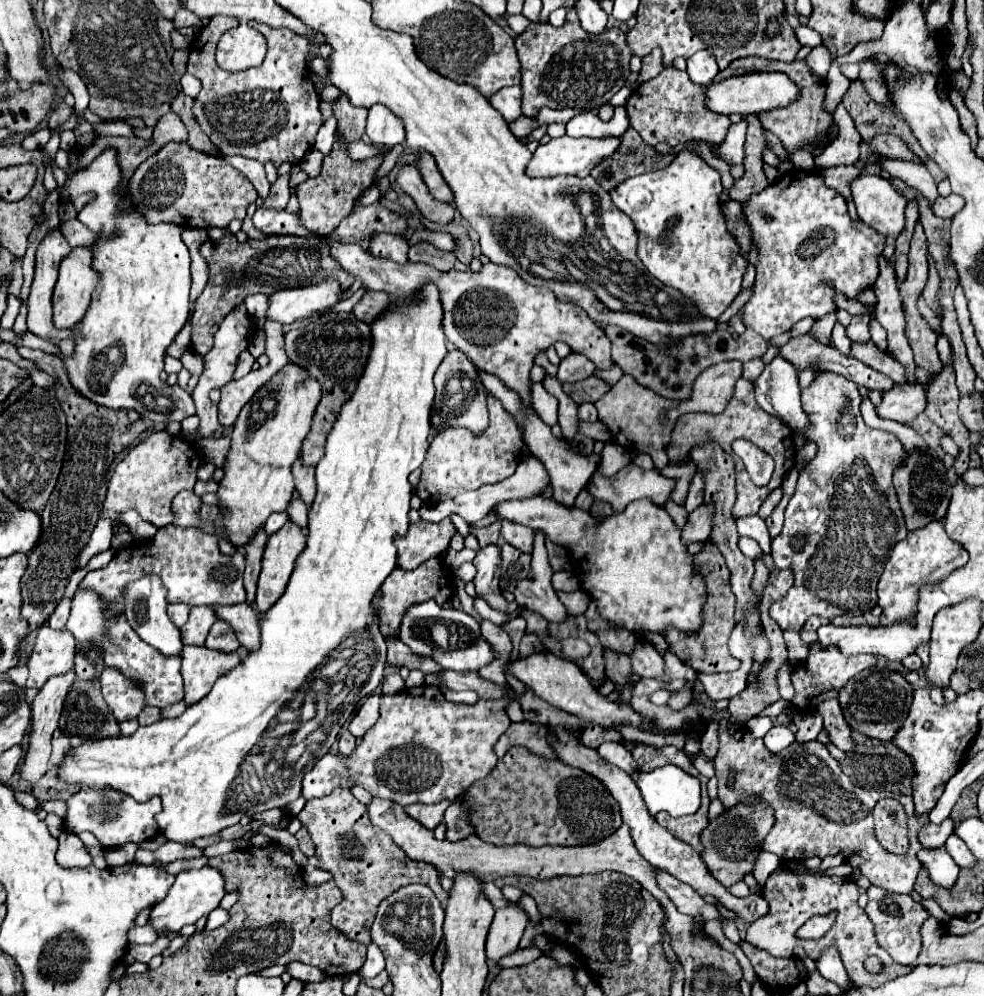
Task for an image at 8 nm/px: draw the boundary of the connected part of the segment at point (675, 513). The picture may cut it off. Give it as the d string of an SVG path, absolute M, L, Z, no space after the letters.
M673 495L673 499L669 499L669 503L667 503L665 509L669 511L669 515L673 521L675 521L675 524L682 529L687 522L689 514L684 506L677 504L677 501L675 501L675 495Z

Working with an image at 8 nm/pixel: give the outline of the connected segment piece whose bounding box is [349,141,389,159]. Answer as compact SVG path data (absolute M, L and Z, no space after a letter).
M355 141L355 143L349 143L349 153L353 159L367 159L367 157L373 157L377 153L387 153L389 147L385 147L383 151L371 147L371 145L365 145L363 141Z

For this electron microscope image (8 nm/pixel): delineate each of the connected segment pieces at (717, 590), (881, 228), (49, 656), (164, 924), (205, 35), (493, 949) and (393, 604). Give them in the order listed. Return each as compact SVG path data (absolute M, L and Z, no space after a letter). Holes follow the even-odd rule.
M707 543L697 553L697 569L705 575L705 583L709 587L709 601L705 603L705 627L701 627L701 635L697 639L689 639L689 635L681 635L681 631L669 631L665 641L685 665L693 667L697 673L719 673L719 671L733 671L737 669L737 659L729 653L727 639L733 631L733 591L729 583L729 569L725 567L725 559L713 543Z
M859 175L851 183L853 201L861 221L885 237L897 239L905 229L907 199L877 175Z
M43 625L37 633L33 653L27 661L29 679L27 689L39 689L53 675L61 675L73 669L77 641L67 629L51 629Z
M205 865L201 869L185 869L175 877L175 883L171 885L167 897L151 909L149 923L159 933L161 933L161 929L179 931L183 925L197 923L197 919L207 917L213 909L217 909L223 895L225 895L225 877L219 869L215 869L211 865Z
M217 15L191 41L189 73L203 83L193 113L209 139L221 147L223 155L243 155L261 163L271 159L275 165L281 165L283 161L299 163L313 147L315 135L323 125L319 93L309 79L309 67L305 63L309 41L289 29L271 29L257 21L249 21L249 25L267 39L265 61L247 71L229 73L215 63L215 47L219 37L237 25L237 19ZM281 101L285 107L281 107Z
M509 903L495 911L489 935L487 935L487 959L495 961L519 947L523 931L529 923L529 915L519 903Z
M427 559L425 563L421 563L413 571L401 571L399 567L395 567L391 571L391 575L385 579L385 583L381 585L381 589L377 591L375 599L373 599L373 609L375 609L375 615L379 619L381 633L397 637L401 611L405 611L405 607L409 607L413 603L421 603L425 599L435 599L439 605L443 605L453 593L451 583L453 583L451 581L451 571L447 567L443 569L443 563L439 559Z

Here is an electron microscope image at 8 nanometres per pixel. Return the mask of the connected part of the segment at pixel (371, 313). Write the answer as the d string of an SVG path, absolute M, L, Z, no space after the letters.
M367 291L361 301L353 307L351 315L355 315L363 323L371 323L371 319L375 319L377 313L381 313L389 305L389 301L391 297L383 291Z

